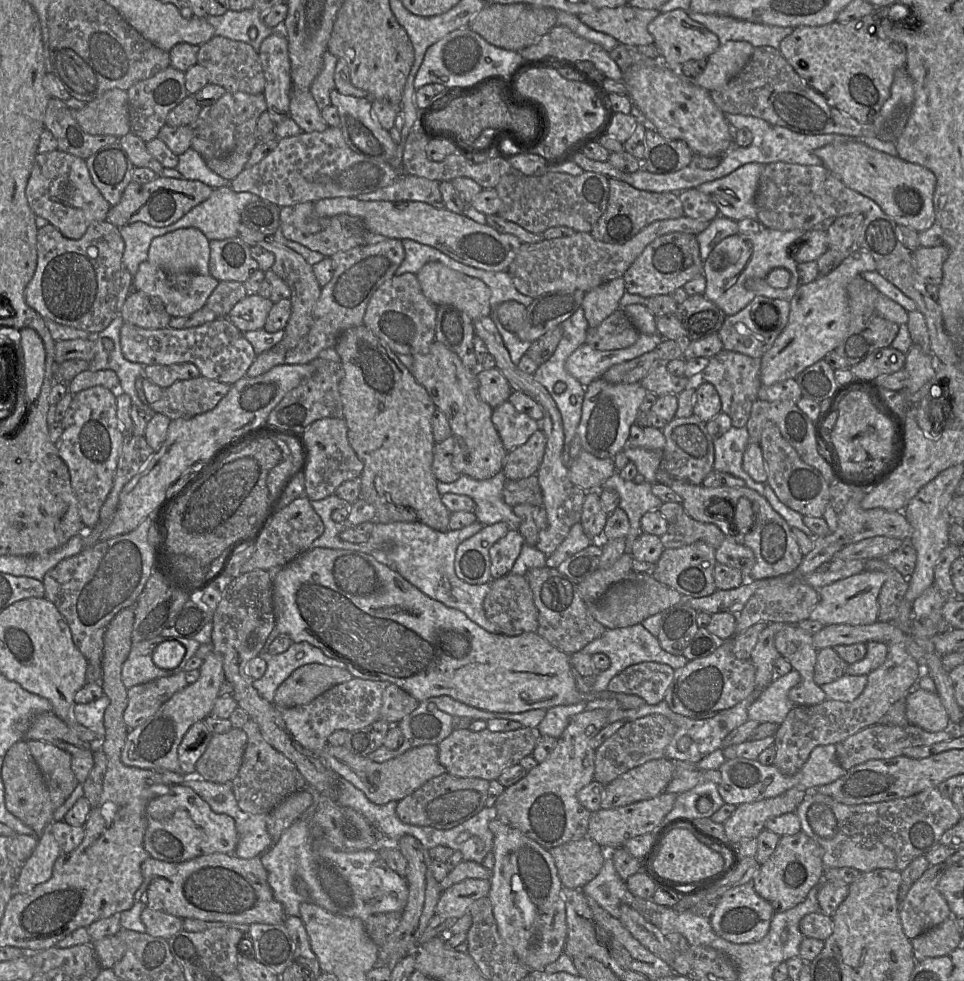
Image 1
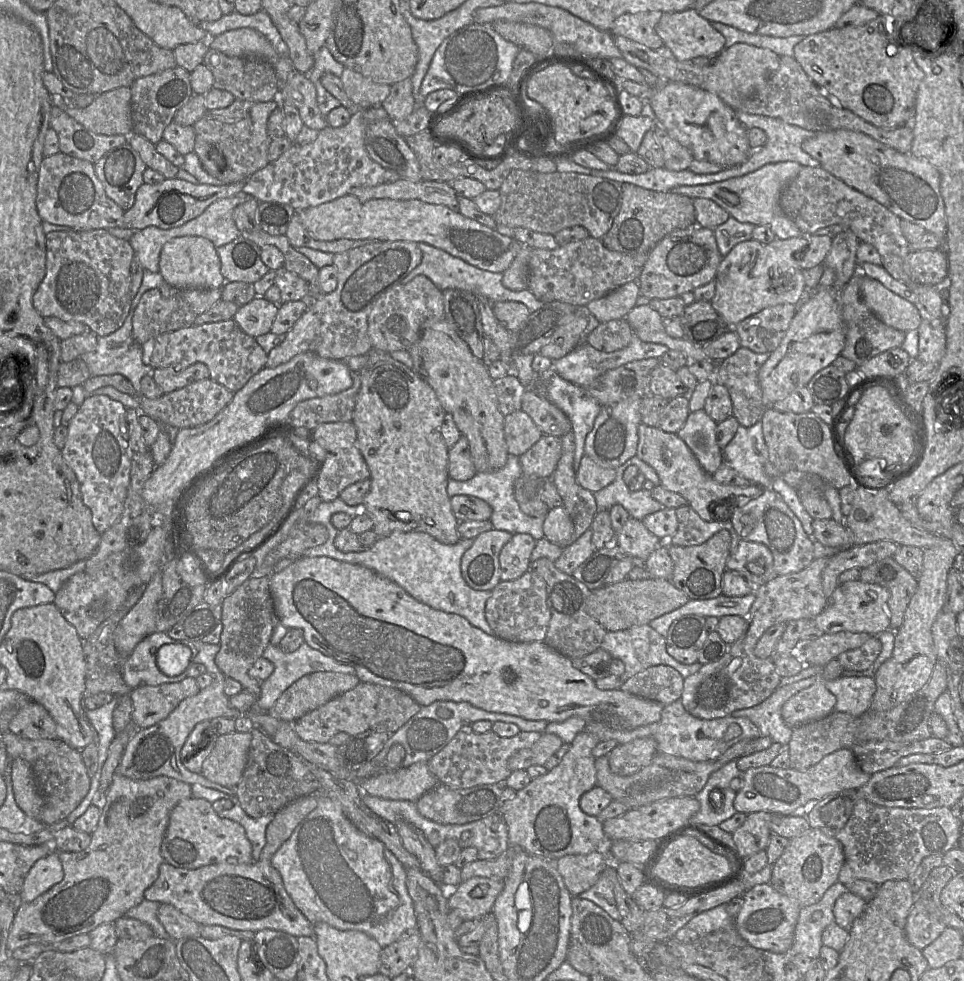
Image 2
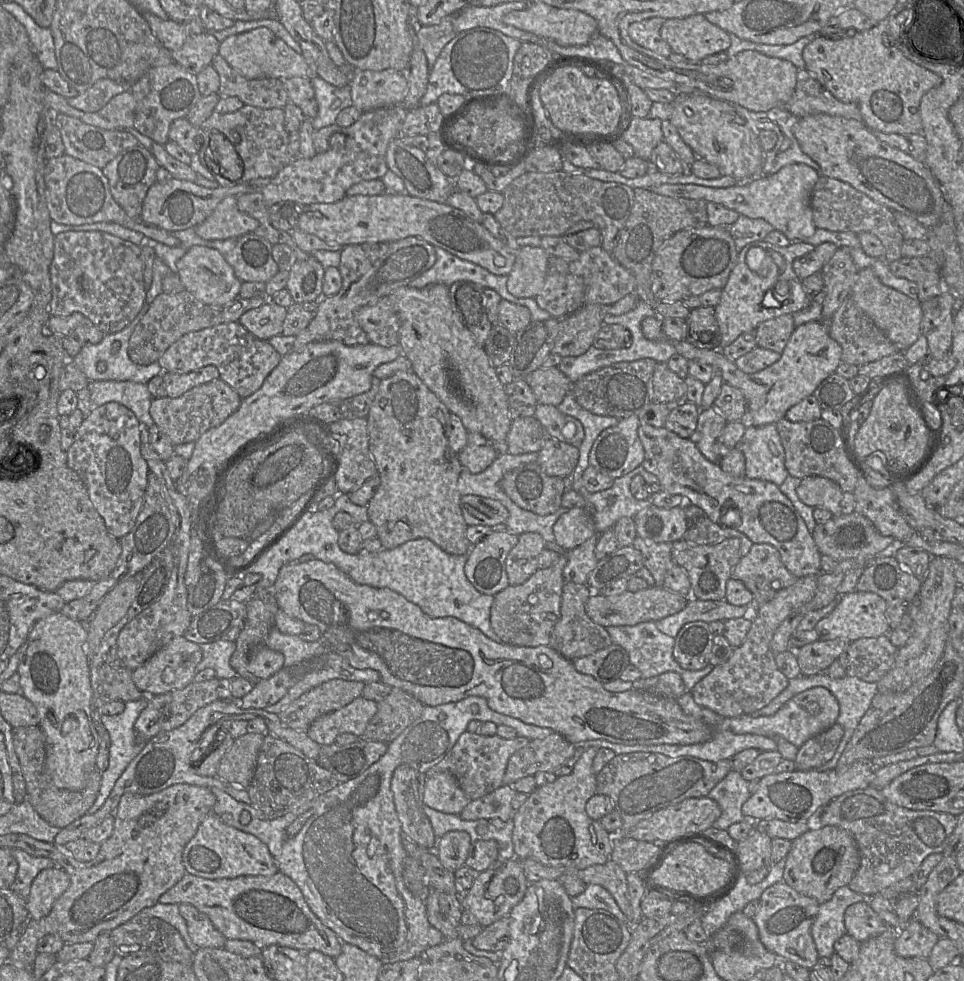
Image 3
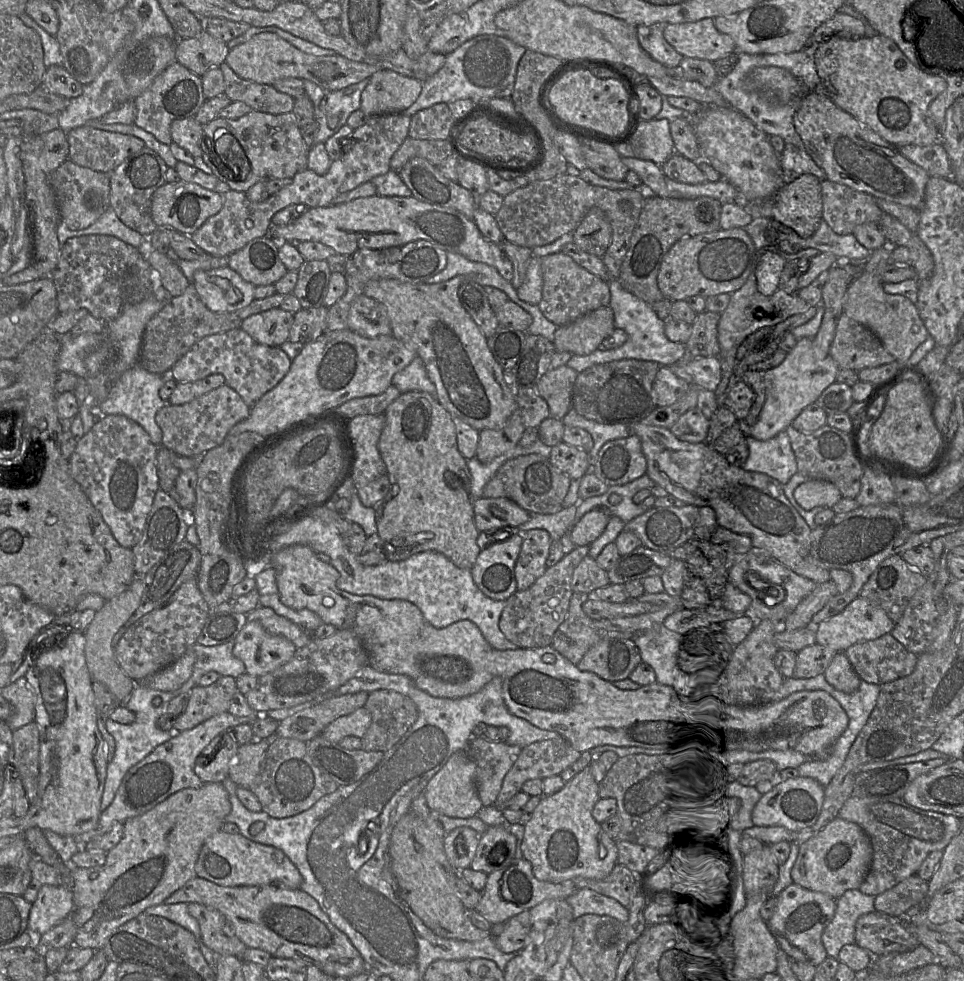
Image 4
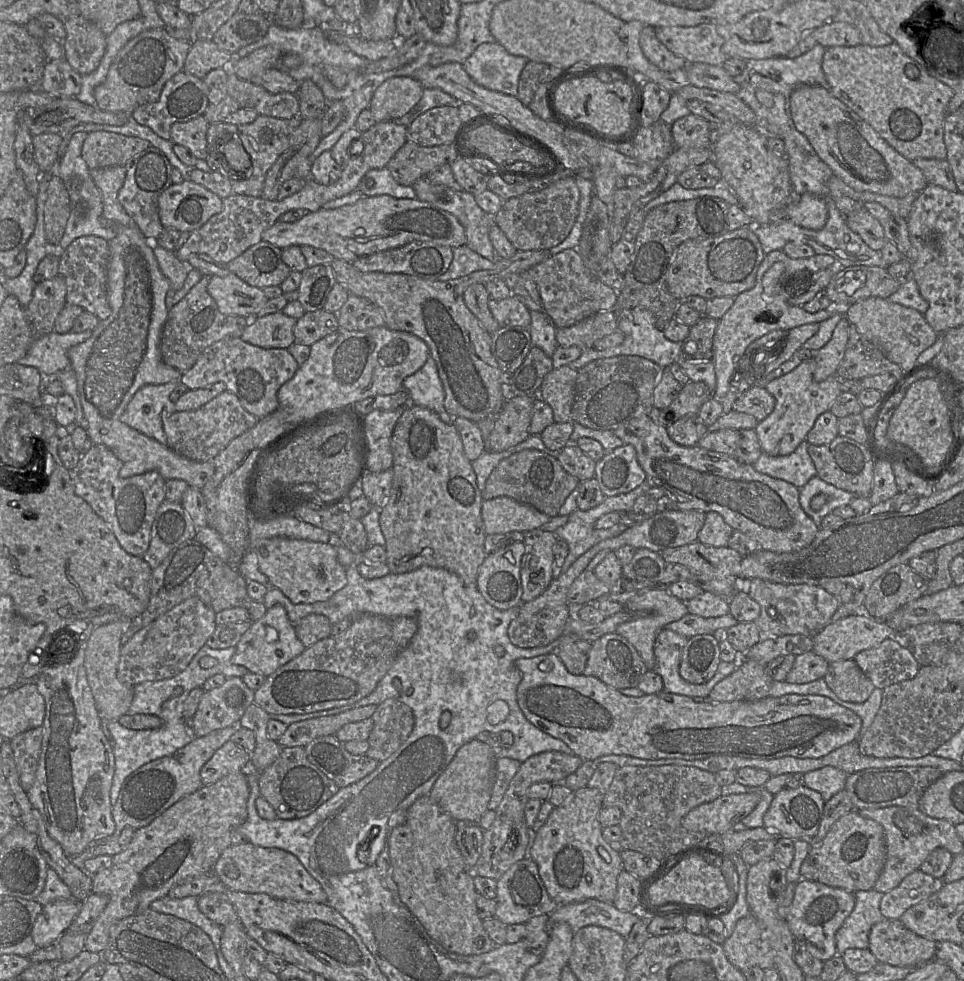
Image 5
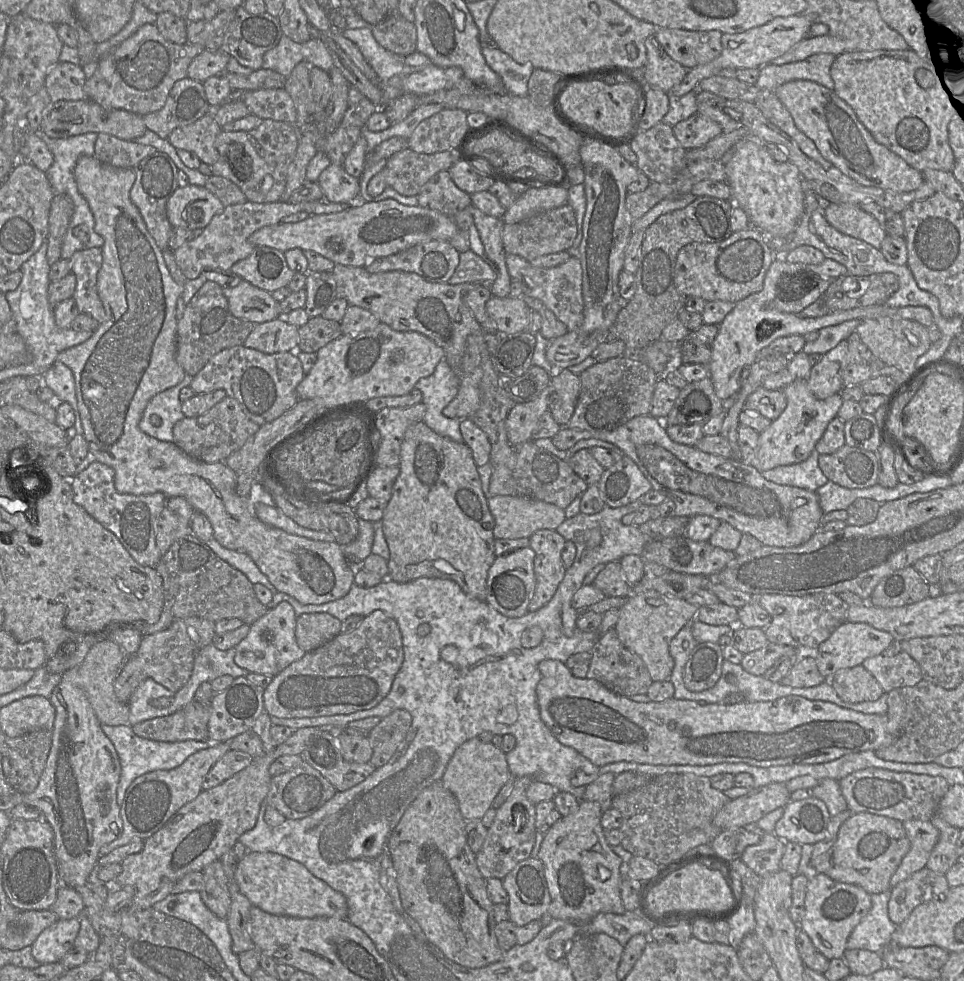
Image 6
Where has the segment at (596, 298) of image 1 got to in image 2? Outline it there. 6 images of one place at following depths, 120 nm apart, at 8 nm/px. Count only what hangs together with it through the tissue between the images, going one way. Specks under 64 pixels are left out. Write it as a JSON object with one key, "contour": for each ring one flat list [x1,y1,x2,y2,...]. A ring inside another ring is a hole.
{"contour":[[630,281,607,295,589,302,585,310,598,322,603,323,615,319,626,318,635,307,640,295,637,281]]}

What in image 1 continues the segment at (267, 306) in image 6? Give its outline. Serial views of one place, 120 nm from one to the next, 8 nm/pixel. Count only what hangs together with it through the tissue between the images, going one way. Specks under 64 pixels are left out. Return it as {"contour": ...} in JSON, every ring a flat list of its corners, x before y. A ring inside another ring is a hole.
{"contour":[[196,228,179,229,151,241,148,261,166,271,209,275,209,242]]}

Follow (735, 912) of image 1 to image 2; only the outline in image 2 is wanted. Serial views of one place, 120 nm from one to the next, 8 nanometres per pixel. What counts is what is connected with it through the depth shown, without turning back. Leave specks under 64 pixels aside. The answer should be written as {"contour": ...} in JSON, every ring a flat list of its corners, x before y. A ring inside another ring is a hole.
{"contour":[[767,883,746,890,742,897,743,906,733,918,738,934,757,949,774,953,787,952,793,944,795,926,801,909,798,903,777,892]]}

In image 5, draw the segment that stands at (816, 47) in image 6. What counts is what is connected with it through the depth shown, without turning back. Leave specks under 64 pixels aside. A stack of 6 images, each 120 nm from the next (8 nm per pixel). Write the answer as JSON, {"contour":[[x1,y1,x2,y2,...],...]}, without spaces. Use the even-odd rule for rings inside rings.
{"contour":[[828,21,822,26,808,32,801,41,786,55,788,58,796,58,811,50,816,45,825,48,832,46,856,46,862,44,859,30,853,25]]}

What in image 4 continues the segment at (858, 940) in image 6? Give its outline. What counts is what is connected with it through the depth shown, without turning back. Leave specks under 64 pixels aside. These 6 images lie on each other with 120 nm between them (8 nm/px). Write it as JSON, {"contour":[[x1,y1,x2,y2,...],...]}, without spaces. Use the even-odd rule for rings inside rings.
{"contour":[[849,889,836,899,834,916,821,936,828,956,837,959,838,953,844,945,855,943,856,921,860,916,875,911,874,901,875,896,863,894,859,889]]}

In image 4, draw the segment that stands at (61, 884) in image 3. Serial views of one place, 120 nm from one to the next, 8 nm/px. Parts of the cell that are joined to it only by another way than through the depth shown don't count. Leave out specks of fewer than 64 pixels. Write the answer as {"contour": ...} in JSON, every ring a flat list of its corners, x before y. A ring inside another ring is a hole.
{"contour":[[43,885,32,903,28,920,30,932,42,935,71,917,73,893,63,886]]}

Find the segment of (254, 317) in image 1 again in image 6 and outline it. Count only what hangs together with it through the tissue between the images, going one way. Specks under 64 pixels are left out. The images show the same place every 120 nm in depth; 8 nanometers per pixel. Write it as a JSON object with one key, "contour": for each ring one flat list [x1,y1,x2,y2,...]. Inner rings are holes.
{"contour":[[284,316,255,324,244,346,266,354,295,352,298,349,298,327,285,321]]}

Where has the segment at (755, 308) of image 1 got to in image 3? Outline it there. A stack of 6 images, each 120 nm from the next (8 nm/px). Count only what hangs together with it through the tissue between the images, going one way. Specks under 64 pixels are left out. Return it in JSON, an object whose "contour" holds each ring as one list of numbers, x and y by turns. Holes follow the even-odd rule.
{"contour":[[792,314,766,320,760,323,754,331,757,346,782,353,794,329]]}

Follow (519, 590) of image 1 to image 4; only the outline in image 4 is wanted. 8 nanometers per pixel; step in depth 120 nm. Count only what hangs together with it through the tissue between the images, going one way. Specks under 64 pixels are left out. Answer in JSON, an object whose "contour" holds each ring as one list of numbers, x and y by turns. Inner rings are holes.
{"contour":[[580,546,565,554,553,567,547,568,528,589,516,591,505,602,499,629,507,640,519,648,531,649,550,646,558,627,564,622,573,594,571,580,575,568,589,554,589,546]]}

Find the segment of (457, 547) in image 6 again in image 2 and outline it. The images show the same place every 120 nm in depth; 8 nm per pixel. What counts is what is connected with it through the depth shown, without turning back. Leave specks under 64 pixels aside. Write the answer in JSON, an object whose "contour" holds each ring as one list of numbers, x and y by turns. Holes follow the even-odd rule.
{"contour":[[372,349,369,363,357,374,360,389,356,397,352,423,357,431,357,446,370,470,371,487,361,508,373,520,378,537,393,532,425,532,446,545,460,539,459,521,455,517,448,493,448,448,441,434,446,415,435,391,412,369,394,360,390,353]]}

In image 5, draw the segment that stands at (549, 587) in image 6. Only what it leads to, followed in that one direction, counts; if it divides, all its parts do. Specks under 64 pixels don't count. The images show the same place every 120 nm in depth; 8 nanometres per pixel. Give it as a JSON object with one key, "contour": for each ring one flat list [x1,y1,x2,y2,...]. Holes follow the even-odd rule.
{"contour":[[540,529,525,533,525,552,521,560,522,601,529,602,540,596,554,578,553,546,558,540,555,533]]}

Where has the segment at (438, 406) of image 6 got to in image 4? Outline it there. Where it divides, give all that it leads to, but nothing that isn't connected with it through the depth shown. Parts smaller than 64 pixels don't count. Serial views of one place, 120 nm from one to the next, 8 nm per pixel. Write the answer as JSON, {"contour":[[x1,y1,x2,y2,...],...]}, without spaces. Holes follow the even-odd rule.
{"contour":[[415,357,407,367,397,372,391,384,401,393,419,391,434,397,436,393,435,385,429,379,423,360,419,357]]}

